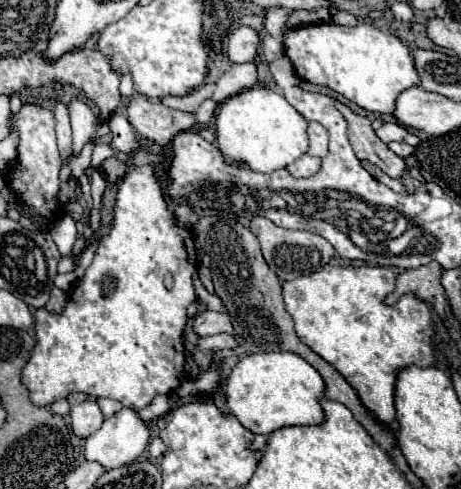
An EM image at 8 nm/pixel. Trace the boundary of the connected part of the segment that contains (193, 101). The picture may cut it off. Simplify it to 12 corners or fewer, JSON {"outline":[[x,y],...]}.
{"outline":[[201,84],[195,92],[177,98],[167,96],[163,104],[183,112],[195,112],[215,84]]}

